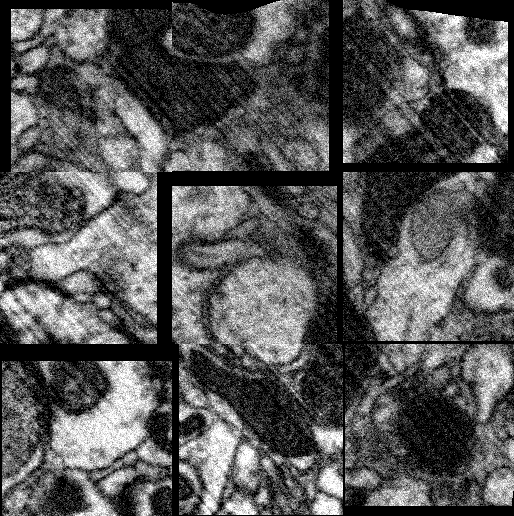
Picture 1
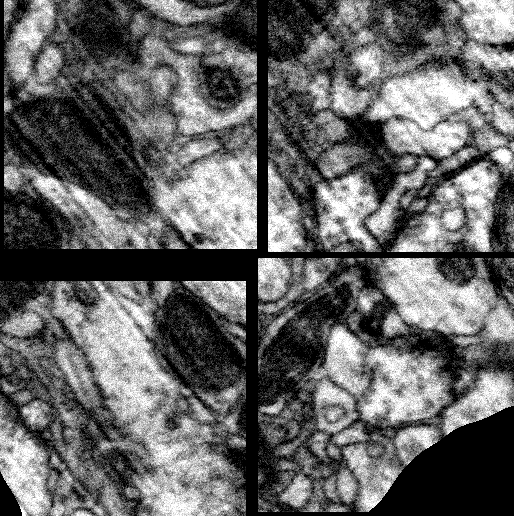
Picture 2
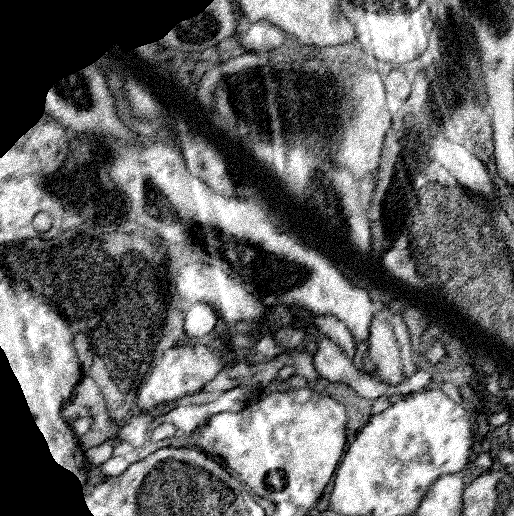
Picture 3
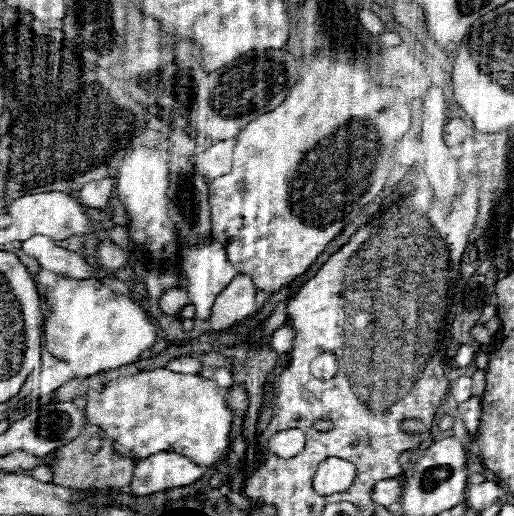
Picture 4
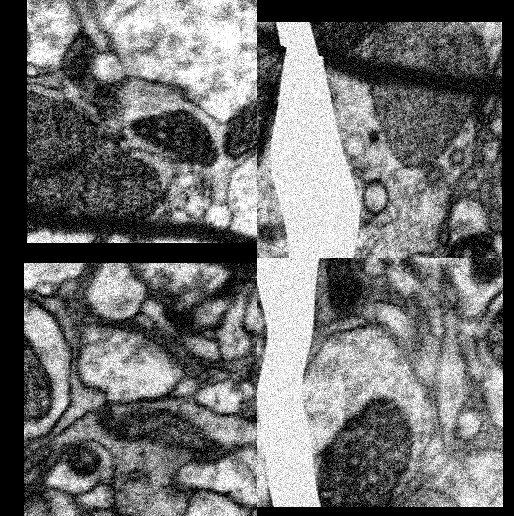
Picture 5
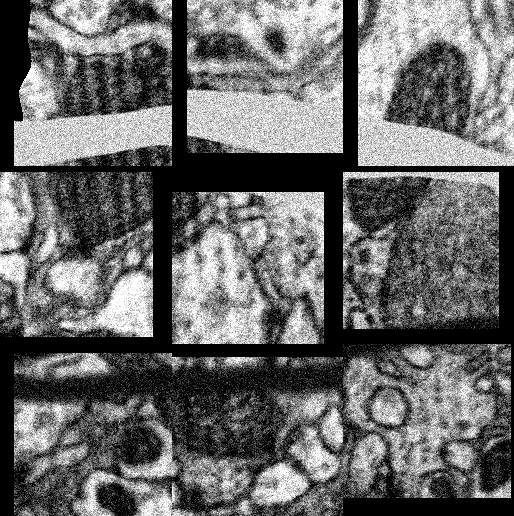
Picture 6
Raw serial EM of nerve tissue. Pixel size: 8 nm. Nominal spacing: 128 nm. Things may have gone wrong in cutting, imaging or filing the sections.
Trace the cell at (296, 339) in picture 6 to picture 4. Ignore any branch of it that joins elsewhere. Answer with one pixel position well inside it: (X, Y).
(238, 302)

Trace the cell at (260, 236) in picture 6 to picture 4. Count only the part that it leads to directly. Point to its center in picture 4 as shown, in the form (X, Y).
(217, 160)

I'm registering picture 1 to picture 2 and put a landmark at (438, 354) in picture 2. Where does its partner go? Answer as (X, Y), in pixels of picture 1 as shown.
(128, 478)

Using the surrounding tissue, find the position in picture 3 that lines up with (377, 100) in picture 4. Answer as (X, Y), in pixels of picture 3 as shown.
(313, 121)

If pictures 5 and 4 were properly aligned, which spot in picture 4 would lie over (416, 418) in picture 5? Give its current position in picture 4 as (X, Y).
(397, 125)

